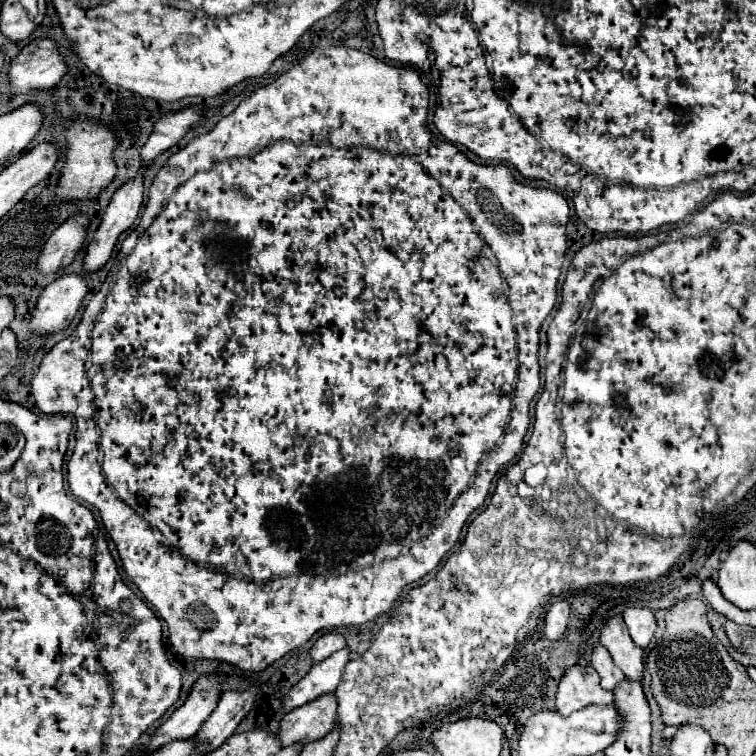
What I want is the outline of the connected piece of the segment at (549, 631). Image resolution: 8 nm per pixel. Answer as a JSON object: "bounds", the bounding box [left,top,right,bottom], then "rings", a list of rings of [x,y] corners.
{"bounds":[544,600,570,640],"rings":[[[556,600],[550,604],[544,616],[544,634],[548,640],[558,640],[564,636],[568,628],[568,616],[570,616],[570,604],[566,600]]]}

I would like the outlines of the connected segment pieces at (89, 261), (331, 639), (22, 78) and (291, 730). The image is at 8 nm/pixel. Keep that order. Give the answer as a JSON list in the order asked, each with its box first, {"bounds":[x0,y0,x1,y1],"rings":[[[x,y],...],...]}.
[{"bounds":[84,174,144,274],"rings":[[[140,174],[116,190],[100,220],[98,230],[94,232],[94,240],[90,240],[86,246],[86,256],[84,256],[86,272],[90,274],[98,272],[108,262],[120,234],[126,232],[138,218],[142,196],[144,196],[144,186]]]},{"bounds":[310,632,346,664],"rings":[[[328,632],[328,634],[320,636],[320,638],[314,642],[314,646],[312,646],[312,650],[310,650],[310,656],[312,656],[314,664],[318,664],[318,662],[326,660],[332,652],[342,650],[344,646],[346,646],[346,642],[344,642],[344,638],[342,638],[338,632]]]},{"bounds":[8,38,66,94],"rings":[[[48,38],[32,40],[12,60],[8,80],[10,94],[30,94],[32,90],[52,90],[66,74],[66,62]]]},{"bounds":[278,696,336,746],"rings":[[[320,696],[318,700],[300,706],[284,714],[278,730],[282,746],[290,744],[310,744],[326,736],[336,722],[336,696]]]}]

